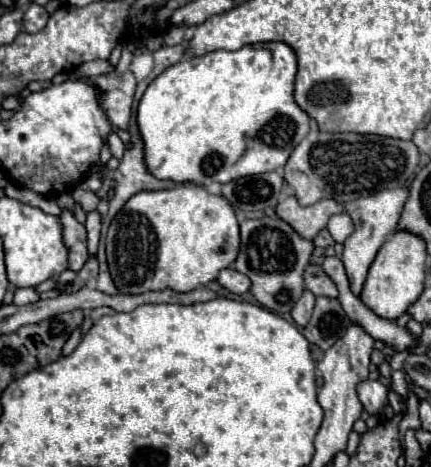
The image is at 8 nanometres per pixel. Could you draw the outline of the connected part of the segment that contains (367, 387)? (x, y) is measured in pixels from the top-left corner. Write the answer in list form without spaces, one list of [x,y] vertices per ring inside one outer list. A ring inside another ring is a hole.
[[[367,379],[367,381],[359,383],[359,399],[361,399],[367,413],[377,415],[389,403],[387,401],[387,387],[383,383],[379,383],[379,381]]]

